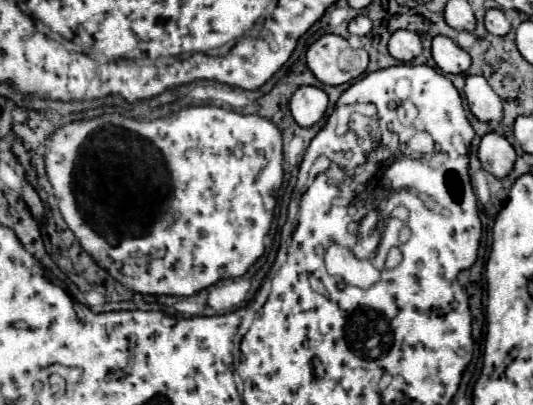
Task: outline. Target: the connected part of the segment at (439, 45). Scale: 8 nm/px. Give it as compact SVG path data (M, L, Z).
M436 36L432 40L432 58L442 72L464 74L470 68L470 56L466 50L456 46L446 36Z

